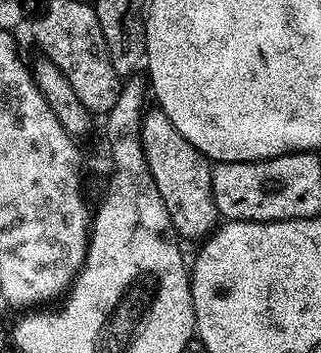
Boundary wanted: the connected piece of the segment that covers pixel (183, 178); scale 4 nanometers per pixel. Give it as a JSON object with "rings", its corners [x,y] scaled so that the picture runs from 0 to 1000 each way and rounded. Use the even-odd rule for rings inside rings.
{"rings":[[[498,306],[477,309],[458,309],[445,320],[436,374],[474,510],[486,510],[498,555],[511,555],[511,578],[523,589],[523,612],[545,654],[570,677],[611,674],[623,663],[645,666],[685,629],[685,609],[660,555],[660,462],[586,397],[573,397],[573,385],[561,385],[536,340],[523,340],[523,329]]]}

